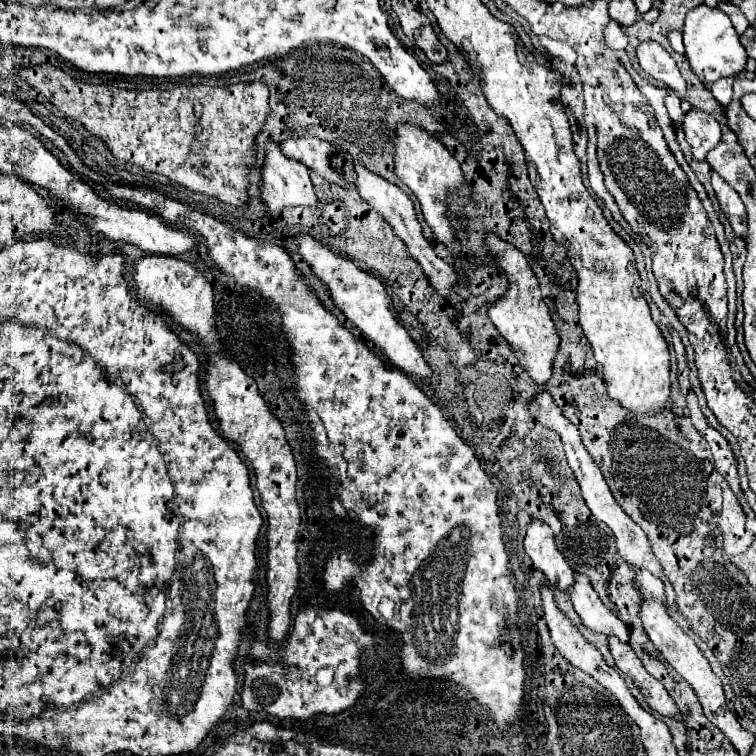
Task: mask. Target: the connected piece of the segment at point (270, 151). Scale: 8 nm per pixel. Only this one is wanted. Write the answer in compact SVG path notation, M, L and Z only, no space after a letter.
M266 144L266 162L262 168L262 180L264 180L262 198L268 204L268 212L272 218L278 218L284 208L294 208L294 206L316 208L318 206L314 184L310 180L310 170L304 164L286 158L278 144Z

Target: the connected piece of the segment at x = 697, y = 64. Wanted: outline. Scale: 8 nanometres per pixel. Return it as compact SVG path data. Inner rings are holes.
M700 4L686 14L684 46L686 46L686 58L688 58L694 74L704 84L714 84L720 78L742 72L746 58L748 58L728 14L724 14L720 8L708 8L706 4Z

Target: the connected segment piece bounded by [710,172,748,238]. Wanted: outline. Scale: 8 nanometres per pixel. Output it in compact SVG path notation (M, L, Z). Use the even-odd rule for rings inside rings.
M712 172L710 184L720 202L720 210L724 212L726 220L730 222L734 234L738 238L744 238L748 226L746 226L746 208L744 208L740 196L736 196L736 192L732 192L732 186L724 184L724 180L720 180L720 176L716 176L716 172Z

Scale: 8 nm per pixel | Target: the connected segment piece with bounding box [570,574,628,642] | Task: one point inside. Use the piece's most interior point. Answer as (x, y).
(595, 616)

